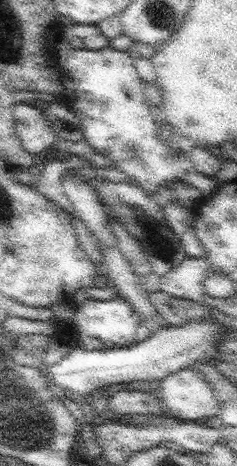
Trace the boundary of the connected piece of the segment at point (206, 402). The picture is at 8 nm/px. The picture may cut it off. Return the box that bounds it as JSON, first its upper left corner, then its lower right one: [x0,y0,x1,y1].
[157,367,220,421]

